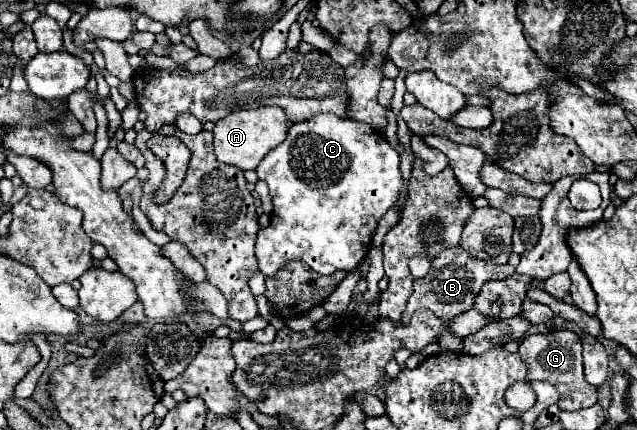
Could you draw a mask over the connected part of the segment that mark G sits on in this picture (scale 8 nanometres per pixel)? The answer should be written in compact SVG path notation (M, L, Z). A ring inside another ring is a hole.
M552 330L548 334L528 334L520 342L518 354L528 368L530 380L546 380L560 392L558 406L560 410L580 410L596 404L596 388L586 384L582 374L582 344L580 336L572 330Z

